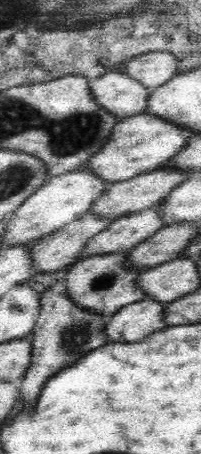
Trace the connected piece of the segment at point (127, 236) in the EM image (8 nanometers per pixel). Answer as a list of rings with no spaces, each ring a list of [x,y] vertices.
[[[158,207],[115,219],[107,228],[92,236],[89,244],[81,252],[81,259],[97,254],[128,252],[143,240],[151,238],[150,236],[163,226],[164,222],[160,219]]]

